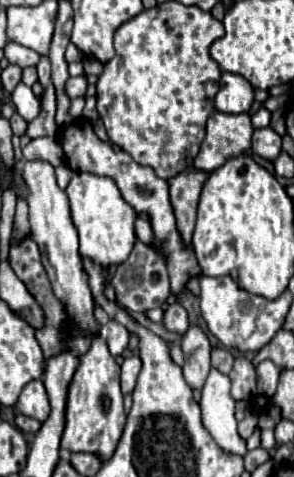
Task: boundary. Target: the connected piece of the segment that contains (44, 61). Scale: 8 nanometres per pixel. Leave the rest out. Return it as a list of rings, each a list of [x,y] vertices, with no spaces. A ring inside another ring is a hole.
[[[40,56],[40,62],[38,62],[36,68],[38,68],[40,84],[48,86],[50,84],[50,60],[48,60],[48,56]]]

